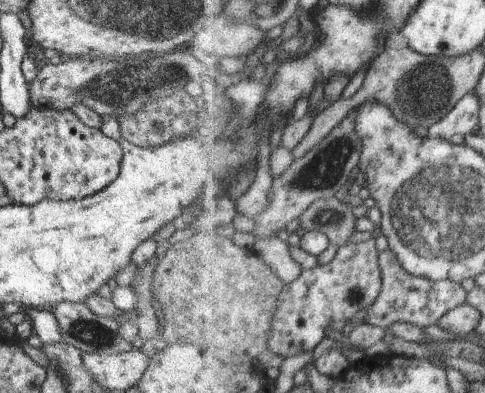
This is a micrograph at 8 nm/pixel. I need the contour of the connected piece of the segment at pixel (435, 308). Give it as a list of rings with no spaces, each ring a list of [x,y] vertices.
[[[390,248],[380,252],[379,264],[382,269],[382,292],[378,300],[367,310],[364,320],[367,324],[373,324],[386,331],[396,322],[409,323],[425,329],[433,324],[438,325],[443,316],[467,302],[467,292],[460,283],[413,276],[401,266],[401,262]]]

